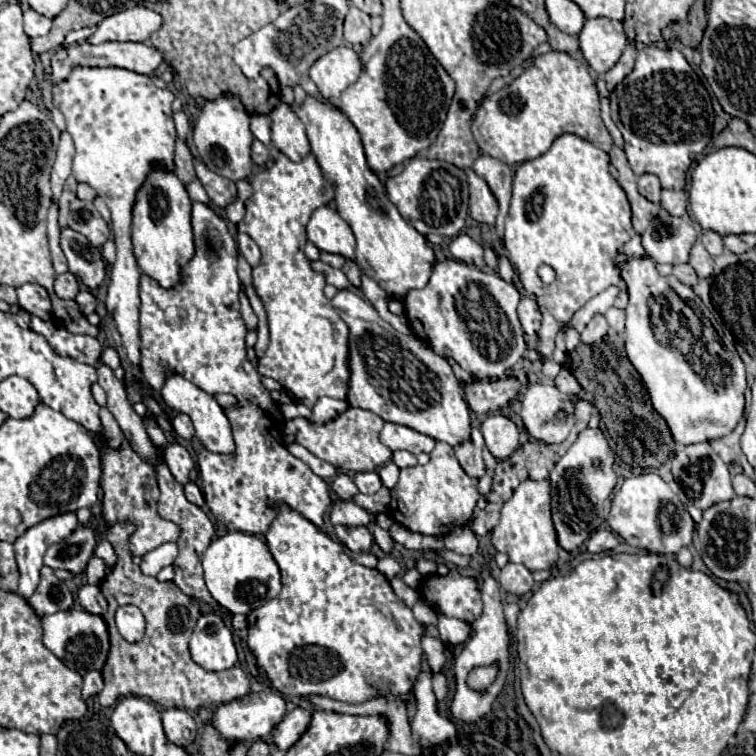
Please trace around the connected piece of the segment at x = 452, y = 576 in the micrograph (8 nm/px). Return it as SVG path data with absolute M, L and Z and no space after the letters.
M450 572L448 576L430 576L420 582L420 596L426 602L446 616L460 618L468 624L476 620L482 612L480 590L476 588L476 580L460 576L458 572Z

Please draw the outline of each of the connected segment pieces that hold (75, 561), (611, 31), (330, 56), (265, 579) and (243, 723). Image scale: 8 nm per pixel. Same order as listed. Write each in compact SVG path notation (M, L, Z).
M84 524L78 526L72 536L62 540L60 544L54 544L44 554L44 564L58 570L70 570L70 572L84 572L88 560L94 556L96 548L96 532Z
M590 18L580 32L580 50L586 62L598 72L608 72L622 56L628 38L620 20Z
M340 46L320 56L310 66L308 74L326 100L338 102L340 94L358 80L360 60L352 48Z
M228 532L216 538L202 558L204 580L212 598L230 614L250 614L280 592L280 570L268 546L254 534Z
M266 690L266 692L250 692L242 698L236 698L232 702L216 706L212 712L210 724L214 730L220 732L222 740L242 740L242 742L256 742L262 736L270 734L272 728L284 718L286 704L284 698L275 690Z

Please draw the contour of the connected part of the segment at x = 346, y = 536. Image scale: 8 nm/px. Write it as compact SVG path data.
M336 526L336 536L352 552L366 552L374 542L366 526Z

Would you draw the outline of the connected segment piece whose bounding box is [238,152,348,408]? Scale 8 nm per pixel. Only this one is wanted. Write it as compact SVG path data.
M272 152L272 166L262 168L258 174L250 176L248 180L252 184L254 194L246 202L246 214L238 224L238 232L246 232L262 252L262 260L254 268L252 276L254 276L254 288L266 308L268 326L270 326L270 344L264 356L258 360L258 372L262 376L270 376L276 382L280 382L288 392L294 394L298 402L306 404L308 408L312 408L316 400L322 396L344 400L348 390L348 366L346 366L348 326L336 314L332 302L324 296L324 286L326 286L324 276L310 266L310 260L304 254L304 246L308 242L306 224L316 208L330 204L330 200L334 198L334 188L322 176L318 162L312 154L308 154L302 162L292 162L282 152Z

